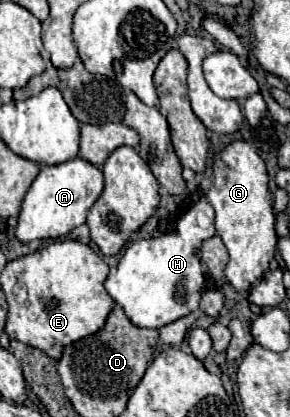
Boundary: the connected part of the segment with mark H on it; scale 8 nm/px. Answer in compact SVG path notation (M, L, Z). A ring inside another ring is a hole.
M207 199L197 201L183 217L179 217L175 231L133 241L113 275L107 277L105 289L123 307L127 317L137 327L159 329L189 313L199 311L199 301L205 285L205 271L201 263L201 247L207 239L217 235L215 211Z

